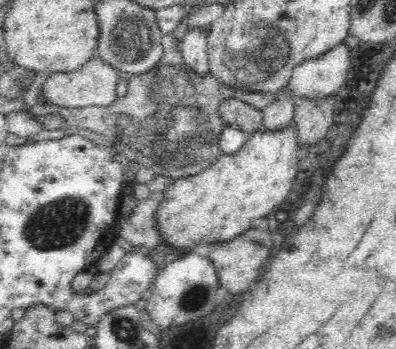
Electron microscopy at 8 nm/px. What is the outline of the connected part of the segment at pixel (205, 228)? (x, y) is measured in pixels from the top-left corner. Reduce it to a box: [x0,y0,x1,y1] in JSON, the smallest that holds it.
[156,122,300,255]

